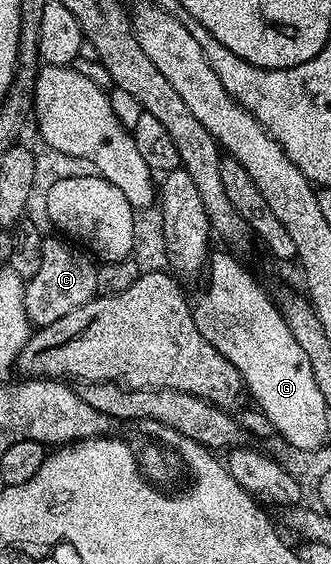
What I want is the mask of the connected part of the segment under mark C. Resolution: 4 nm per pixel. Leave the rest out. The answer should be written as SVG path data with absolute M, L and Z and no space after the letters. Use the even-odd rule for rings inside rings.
M44 238L41 267L34 277L26 282L25 287L24 307L30 322L38 328L59 321L73 309L94 298L97 293L98 266L92 256L78 246L62 238L56 238Z

